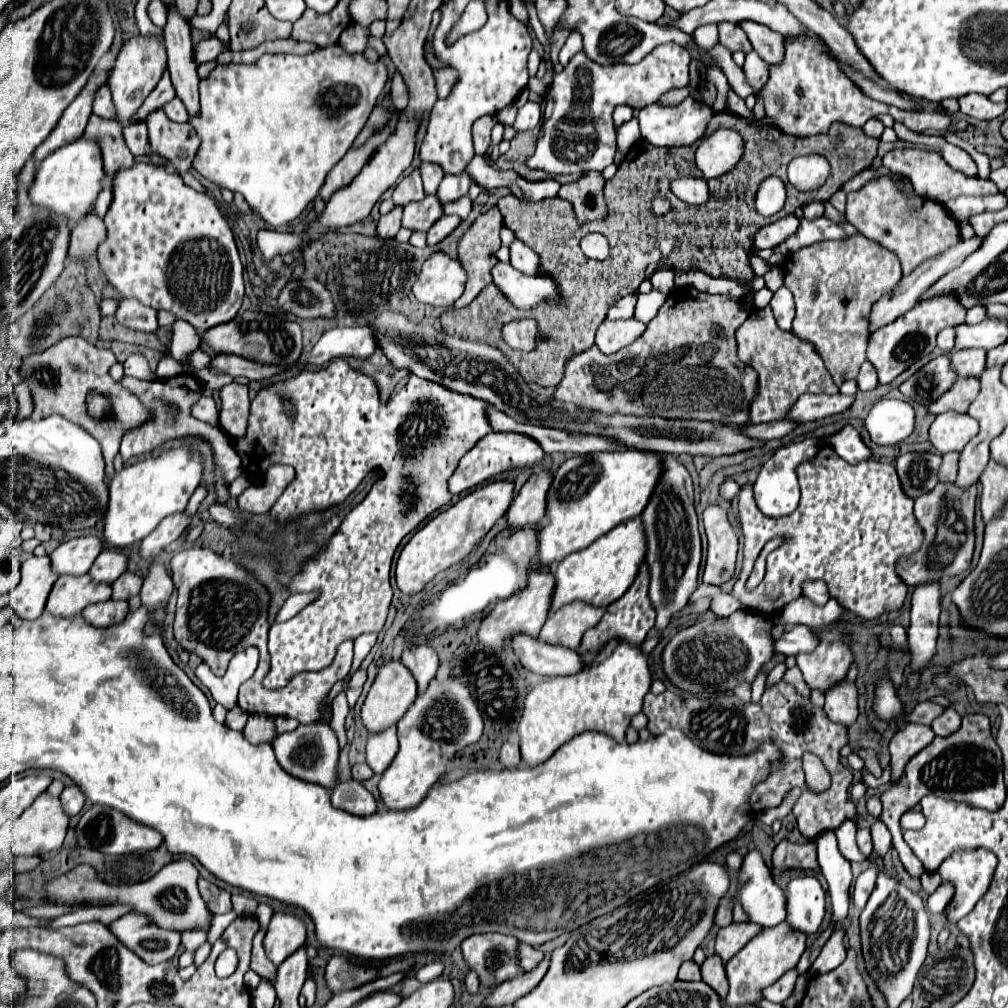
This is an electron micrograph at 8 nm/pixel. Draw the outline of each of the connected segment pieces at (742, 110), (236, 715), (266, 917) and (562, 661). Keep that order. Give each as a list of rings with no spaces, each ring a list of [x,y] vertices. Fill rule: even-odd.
[[[730,91],[730,97],[728,97],[728,107],[729,110],[735,111],[738,115],[747,118],[748,120],[755,120],[754,113],[746,108],[745,101],[742,101],[734,91]]]
[[[234,707],[232,711],[228,711],[228,717],[226,717],[226,725],[234,731],[242,731],[248,720],[248,713],[242,711],[240,707]]]
[[[260,903],[258,905],[255,917],[258,919],[259,923],[265,928],[268,928],[268,925],[272,919],[273,910],[272,908],[265,903]]]
[[[526,633],[512,635],[510,645],[522,667],[526,667],[532,673],[554,677],[574,675],[574,671],[582,669],[582,661],[574,651],[558,645],[548,645]]]

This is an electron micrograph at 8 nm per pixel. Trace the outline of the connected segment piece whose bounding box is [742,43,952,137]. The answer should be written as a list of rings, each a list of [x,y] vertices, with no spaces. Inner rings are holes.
[[[786,43],[786,55],[780,67],[768,67],[756,51],[750,51],[746,55],[746,63],[742,69],[754,89],[762,89],[768,81],[766,89],[762,89],[762,97],[770,117],[762,117],[760,121],[754,123],[754,127],[760,129],[762,127],[776,129],[778,123],[784,133],[790,133],[794,137],[810,137],[810,135],[828,133],[830,125],[837,121],[862,127],[870,117],[880,113],[888,113],[894,121],[904,123],[914,133],[922,133],[924,129],[946,129],[952,121],[950,115],[938,115],[938,113],[914,115],[914,111],[898,111],[896,107],[886,107],[882,103],[874,103],[866,99],[866,95],[862,95],[858,87],[850,83],[850,79],[842,79],[842,75],[838,75],[838,67],[834,67],[834,59],[826,59],[826,55],[822,55],[822,51],[814,47],[814,43]],[[778,97],[782,97],[786,103],[786,107],[782,107],[782,113],[776,111],[774,107],[774,101],[778,101]],[[772,117],[776,119],[776,123]]]

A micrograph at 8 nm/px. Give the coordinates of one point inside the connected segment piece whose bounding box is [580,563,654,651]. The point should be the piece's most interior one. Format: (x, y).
(631, 617)

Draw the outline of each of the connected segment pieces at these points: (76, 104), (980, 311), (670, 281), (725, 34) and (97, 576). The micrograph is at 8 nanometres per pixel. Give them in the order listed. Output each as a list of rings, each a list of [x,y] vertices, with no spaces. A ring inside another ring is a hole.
[[[102,69],[102,71],[96,71],[86,87],[80,91],[80,95],[68,105],[68,109],[64,111],[62,119],[58,121],[56,129],[50,133],[50,137],[36,149],[34,153],[34,159],[36,163],[40,163],[46,155],[50,155],[50,151],[56,151],[58,147],[66,145],[66,143],[72,143],[74,139],[82,137],[84,135],[84,129],[86,129],[86,123],[88,123],[88,117],[92,113],[92,101],[94,101],[94,95],[96,91],[108,81],[108,75],[110,75],[110,69]]]
[[[972,307],[966,311],[966,325],[976,325],[980,323],[982,319],[986,319],[986,309],[984,307]]]
[[[660,269],[650,277],[656,291],[674,291],[674,271],[672,269]]]
[[[720,23],[718,29],[720,29],[720,43],[724,47],[728,47],[730,51],[744,51],[744,53],[748,53],[752,49],[750,41],[746,39],[746,33],[742,31],[742,27],[732,25],[732,23]]]
[[[104,549],[88,571],[98,583],[114,583],[128,567],[128,555],[120,549]]]

